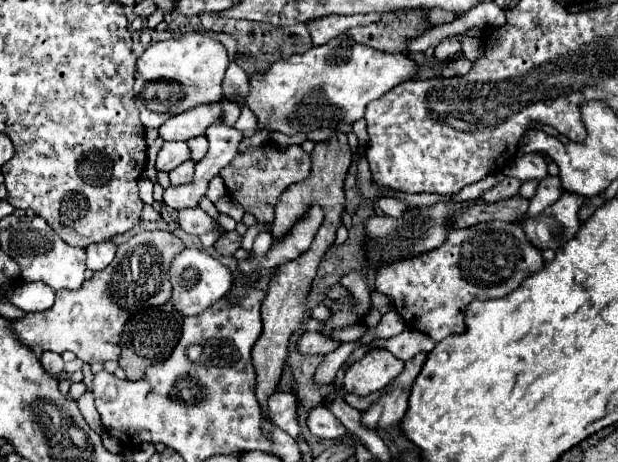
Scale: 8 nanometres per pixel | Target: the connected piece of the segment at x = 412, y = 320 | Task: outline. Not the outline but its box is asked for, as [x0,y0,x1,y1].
[377,221,545,341]

